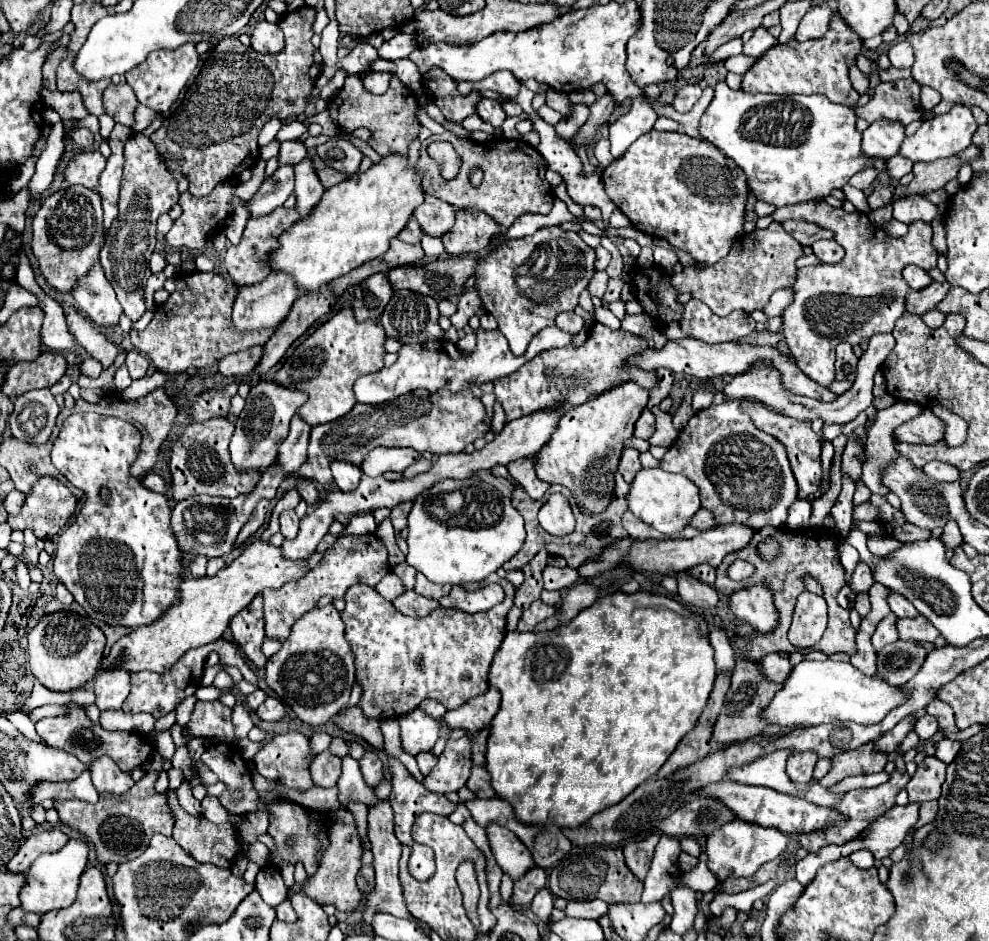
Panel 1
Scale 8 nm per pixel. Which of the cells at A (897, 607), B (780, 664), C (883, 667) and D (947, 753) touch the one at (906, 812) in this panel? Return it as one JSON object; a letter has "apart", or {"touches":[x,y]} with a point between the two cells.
{"A":"apart","B":"apart","C":"apart","D":"apart"}

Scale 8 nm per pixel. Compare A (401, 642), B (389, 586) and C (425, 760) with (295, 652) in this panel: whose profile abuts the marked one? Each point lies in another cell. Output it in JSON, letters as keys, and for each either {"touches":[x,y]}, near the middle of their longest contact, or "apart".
{"A":{"touches":[349,646]},"B":"apart","C":"apart"}

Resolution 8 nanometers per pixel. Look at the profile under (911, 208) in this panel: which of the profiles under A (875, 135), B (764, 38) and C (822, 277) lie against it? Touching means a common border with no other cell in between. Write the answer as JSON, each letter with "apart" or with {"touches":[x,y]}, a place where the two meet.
{"A":"apart","B":"apart","C":{"touches":[920,220]}}

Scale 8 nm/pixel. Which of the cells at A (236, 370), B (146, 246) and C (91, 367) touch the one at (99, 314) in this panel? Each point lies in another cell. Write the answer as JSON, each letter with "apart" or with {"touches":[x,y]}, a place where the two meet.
{"A":"apart","B":{"touches":[112,287]},"C":"apart"}

